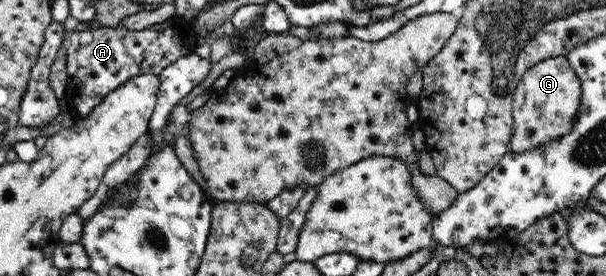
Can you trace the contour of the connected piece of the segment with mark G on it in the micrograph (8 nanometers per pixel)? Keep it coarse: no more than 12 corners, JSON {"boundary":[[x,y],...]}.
{"boundary":[[565,56],[525,71],[509,154],[573,129],[581,82]]}

